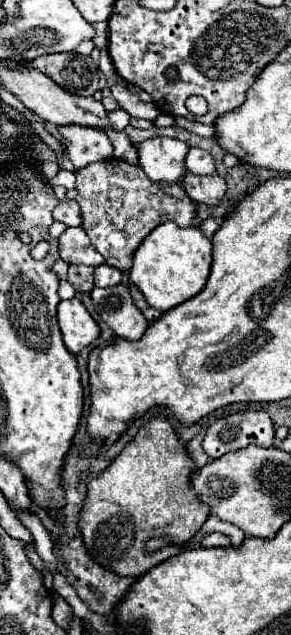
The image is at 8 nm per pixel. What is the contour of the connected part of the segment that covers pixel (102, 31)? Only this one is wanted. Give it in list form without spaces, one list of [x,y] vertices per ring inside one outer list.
[[[94,23],[94,29],[96,29],[96,37],[94,37],[94,45],[104,51],[108,47],[108,27],[106,23]]]

